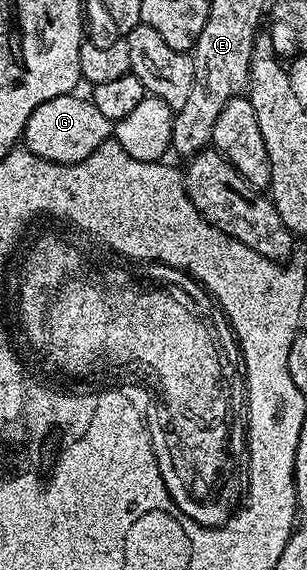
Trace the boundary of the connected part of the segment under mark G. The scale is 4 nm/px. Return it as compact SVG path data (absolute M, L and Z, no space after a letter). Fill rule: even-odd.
M78 93L61 95L44 101L28 117L28 125L23 131L26 149L53 163L78 163L99 147L113 134L113 120L100 112L91 98L78 96Z

